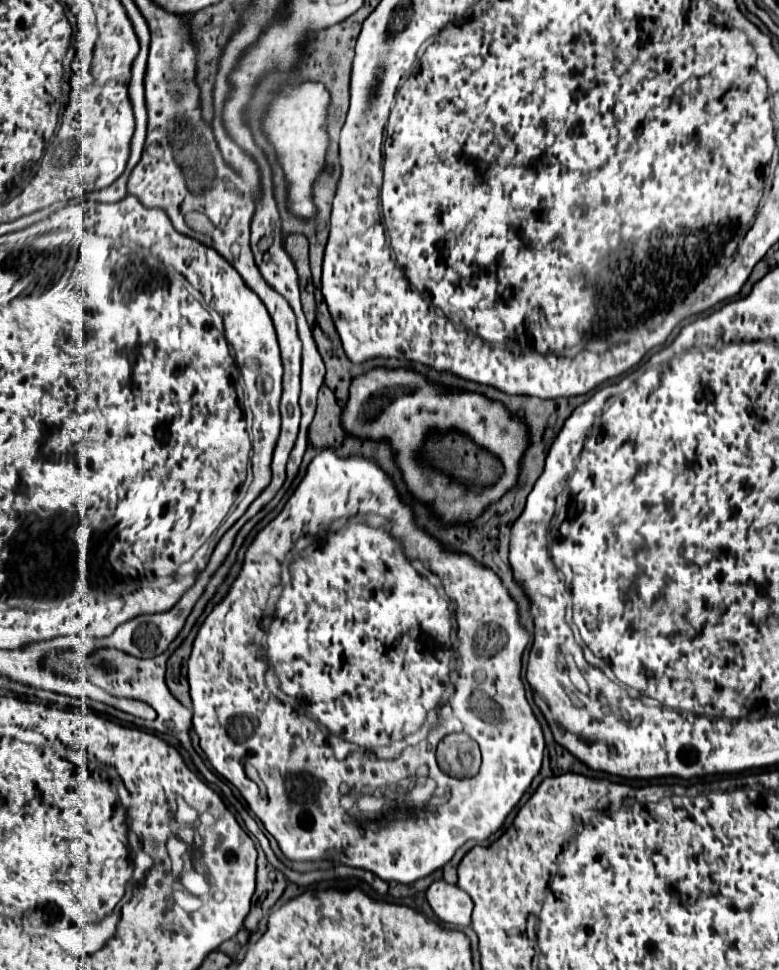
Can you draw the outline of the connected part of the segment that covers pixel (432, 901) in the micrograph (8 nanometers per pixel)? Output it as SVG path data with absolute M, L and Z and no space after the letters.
M435 881L427 889L427 901L441 921L453 923L459 927L471 925L473 901L457 885L449 885L445 881Z

